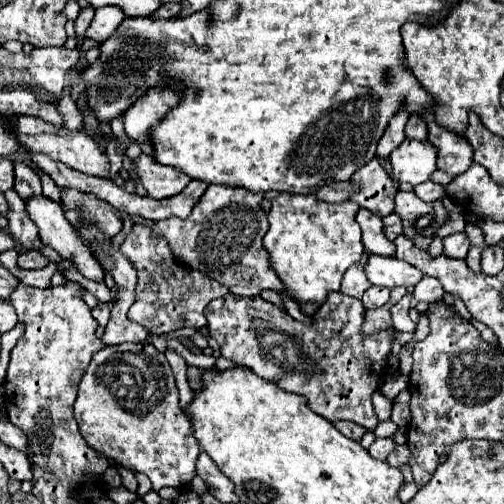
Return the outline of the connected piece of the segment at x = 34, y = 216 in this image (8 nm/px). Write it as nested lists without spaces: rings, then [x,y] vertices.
[[[32,195],[32,199],[26,199],[26,211],[30,215],[30,219],[36,223],[36,227],[40,229],[40,239],[44,245],[52,247],[54,251],[60,253],[60,257],[74,261],[74,265],[78,267],[78,271],[94,281],[102,281],[104,277],[104,269],[100,267],[100,263],[96,263],[96,257],[88,251],[88,247],[78,239],[74,227],[68,223],[68,219],[64,217],[64,207],[52,199],[48,199],[46,195]]]

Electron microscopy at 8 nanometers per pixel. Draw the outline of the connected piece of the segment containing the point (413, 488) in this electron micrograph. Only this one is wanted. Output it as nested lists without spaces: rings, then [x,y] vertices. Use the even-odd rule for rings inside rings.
[[[402,467],[402,473],[404,473],[404,481],[406,481],[406,487],[404,489],[400,489],[398,491],[398,499],[402,501],[402,503],[408,503],[414,495],[416,495],[416,491],[420,489],[414,481],[412,481],[412,473],[410,473],[410,467]]]

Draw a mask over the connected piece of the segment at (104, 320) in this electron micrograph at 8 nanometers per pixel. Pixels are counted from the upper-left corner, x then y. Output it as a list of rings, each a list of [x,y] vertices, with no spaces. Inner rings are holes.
[[[99,303],[94,309],[91,310],[91,313],[98,324],[105,327],[110,320],[111,309],[112,307],[110,304]]]

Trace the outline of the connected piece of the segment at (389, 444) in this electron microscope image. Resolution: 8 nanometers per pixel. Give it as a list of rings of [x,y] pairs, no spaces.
[[[376,439],[372,443],[372,447],[368,449],[368,453],[374,457],[374,459],[380,459],[380,461],[386,461],[386,457],[396,449],[396,443],[392,439]]]

